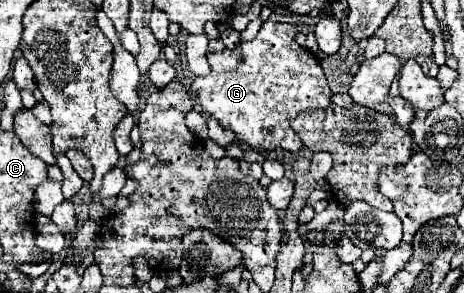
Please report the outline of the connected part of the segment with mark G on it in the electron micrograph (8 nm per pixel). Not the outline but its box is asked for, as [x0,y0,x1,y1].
[190,21,332,151]

